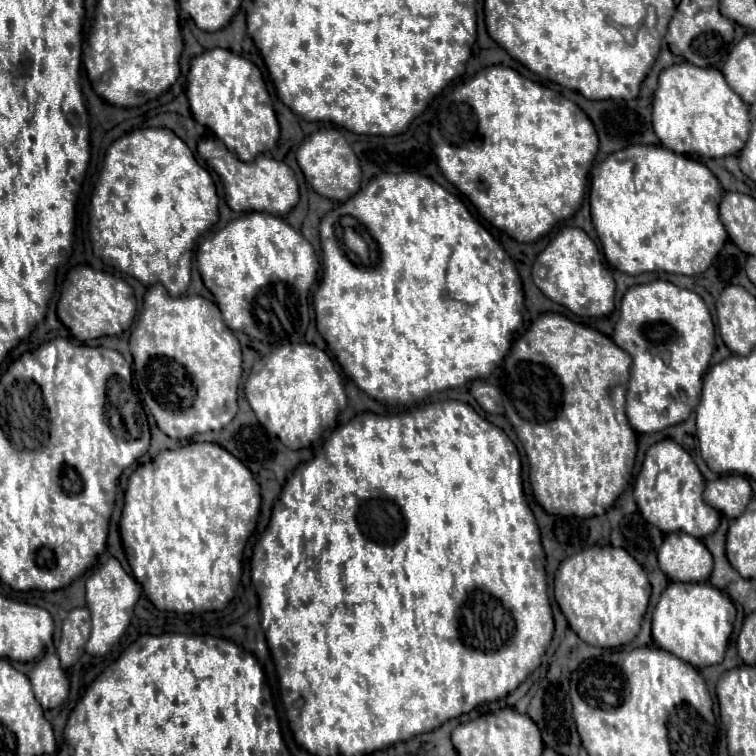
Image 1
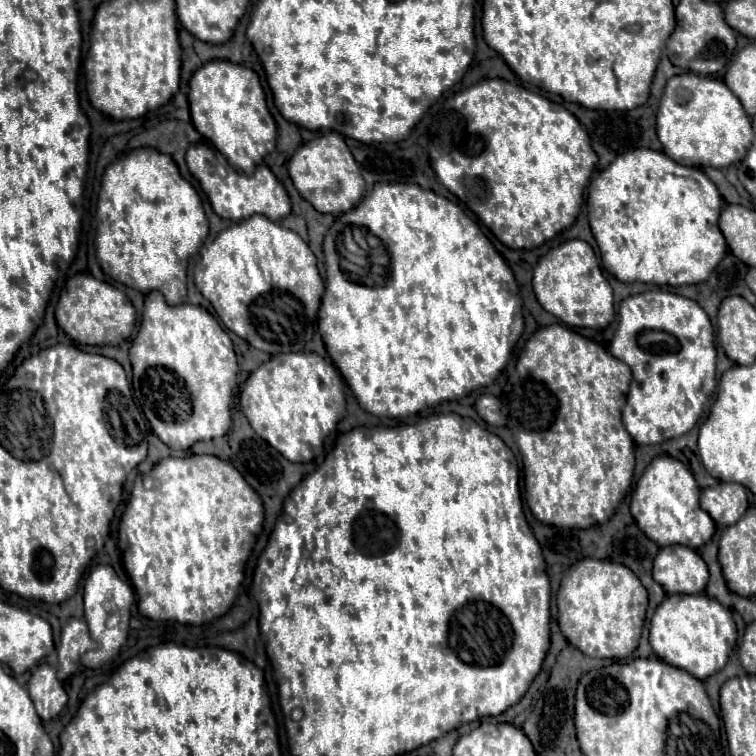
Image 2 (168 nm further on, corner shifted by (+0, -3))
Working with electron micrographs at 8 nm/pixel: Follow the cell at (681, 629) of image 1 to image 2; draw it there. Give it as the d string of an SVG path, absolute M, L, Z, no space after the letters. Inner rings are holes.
M706 593L666 595L650 623L650 645L654 653L666 663L680 667L698 679L706 679L720 671L735 643L736 625L730 609Z

